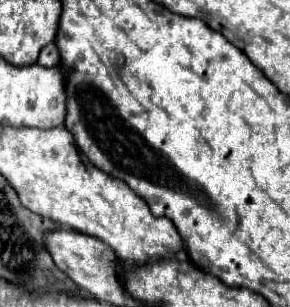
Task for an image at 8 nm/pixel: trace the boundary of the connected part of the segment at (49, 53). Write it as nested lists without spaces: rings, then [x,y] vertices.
[[[49,43],[49,45],[45,45],[43,49],[41,49],[41,55],[39,55],[39,65],[43,65],[43,67],[53,67],[53,65],[59,65],[59,61],[61,61],[61,57],[59,57],[59,49],[57,49],[57,45],[55,43]]]

